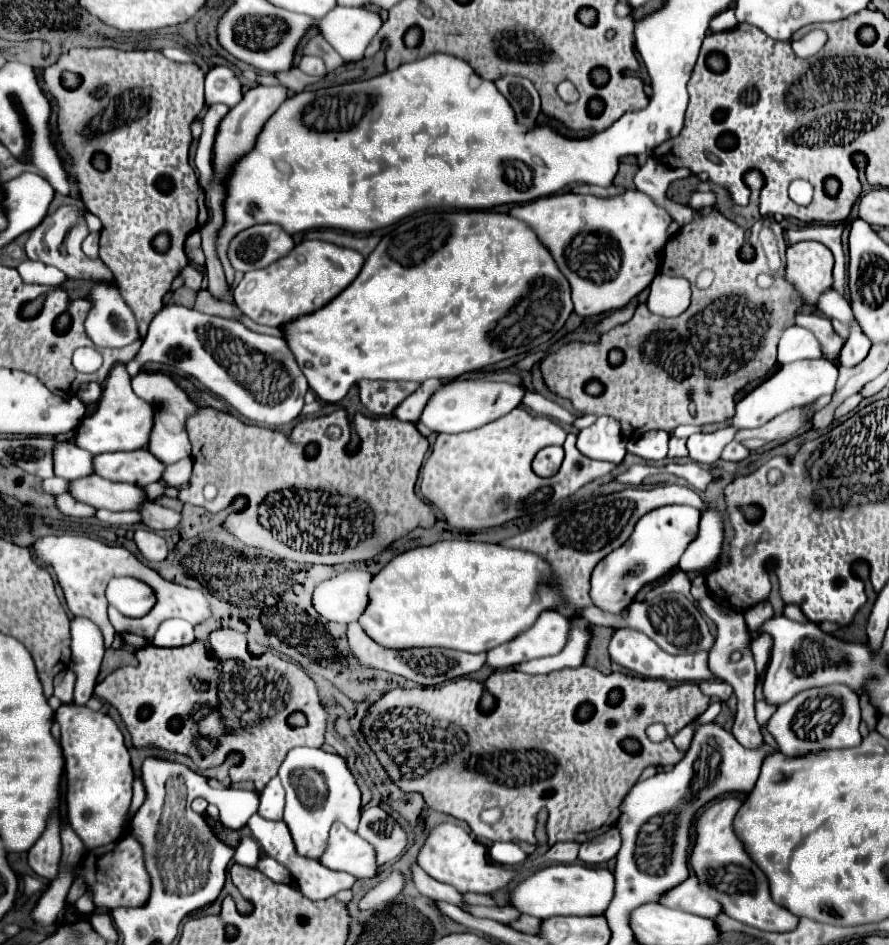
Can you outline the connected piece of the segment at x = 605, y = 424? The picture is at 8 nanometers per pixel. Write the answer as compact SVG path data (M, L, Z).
M599 416L595 424L577 434L577 448L587 458L619 464L625 456L625 440L619 422L611 416Z

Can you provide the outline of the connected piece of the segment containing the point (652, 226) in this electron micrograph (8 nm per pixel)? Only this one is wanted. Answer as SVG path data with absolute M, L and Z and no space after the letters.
M571 192L551 194L547 198L537 198L529 204L517 204L507 214L531 224L543 246L551 250L551 256L555 258L561 274L569 278L575 312L583 318L593 318L607 310L617 310L641 290L645 290L645 286L649 286L661 266L659 252L667 242L667 226L671 222L671 216L663 208L655 206L653 200L641 192L625 192L617 198L607 200Z

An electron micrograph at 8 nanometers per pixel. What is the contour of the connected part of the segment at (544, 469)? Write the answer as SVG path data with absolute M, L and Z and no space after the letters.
M547 446L537 452L533 460L533 470L539 476L553 476L563 462L563 448L561 446Z

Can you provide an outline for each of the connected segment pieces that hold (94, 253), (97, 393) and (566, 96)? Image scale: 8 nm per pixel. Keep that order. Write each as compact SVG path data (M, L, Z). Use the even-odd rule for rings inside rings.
M89 234L83 242L83 252L89 258L97 258L99 256L99 234Z
M91 382L83 388L77 390L77 398L83 402L83 404L95 404L99 398L101 398L101 386L97 382Z
M561 82L559 84L559 96L565 102L577 102L579 100L579 92L571 82Z

